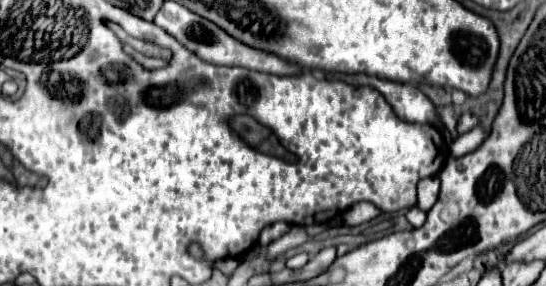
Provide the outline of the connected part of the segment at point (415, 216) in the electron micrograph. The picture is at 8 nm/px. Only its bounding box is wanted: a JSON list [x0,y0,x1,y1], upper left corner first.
[405,206,425,228]

